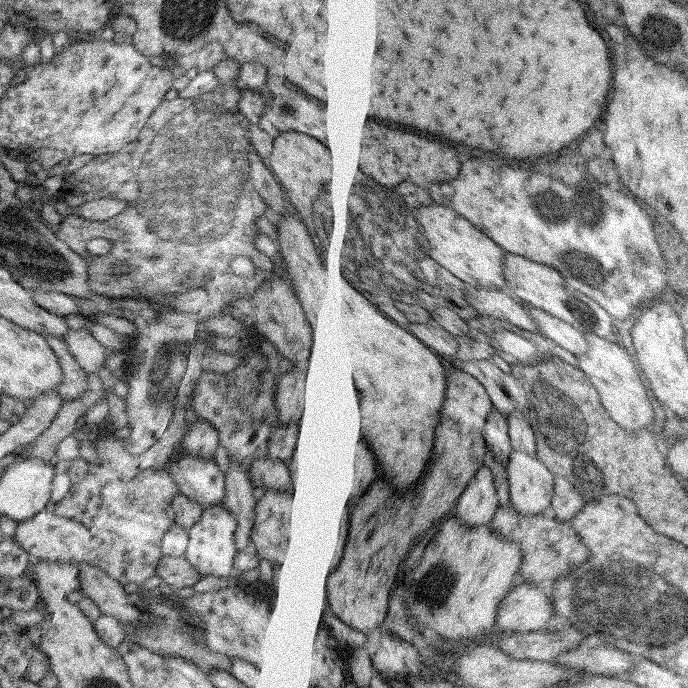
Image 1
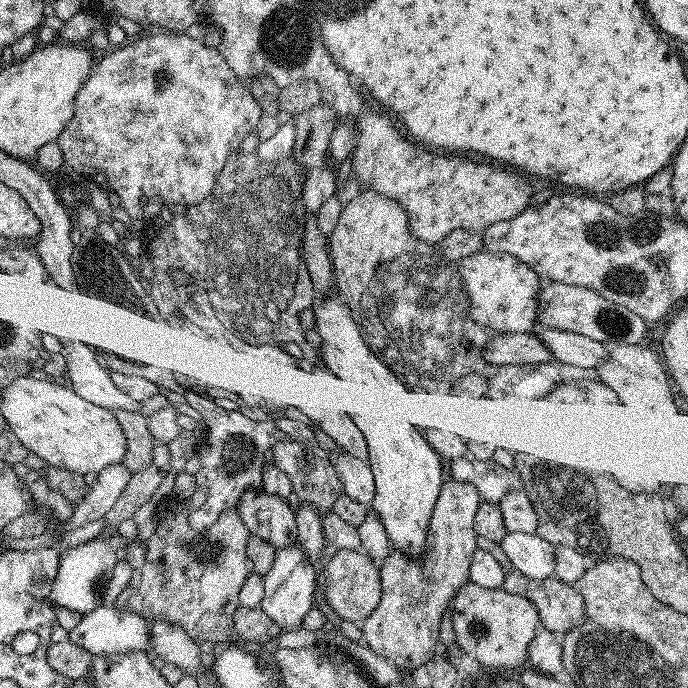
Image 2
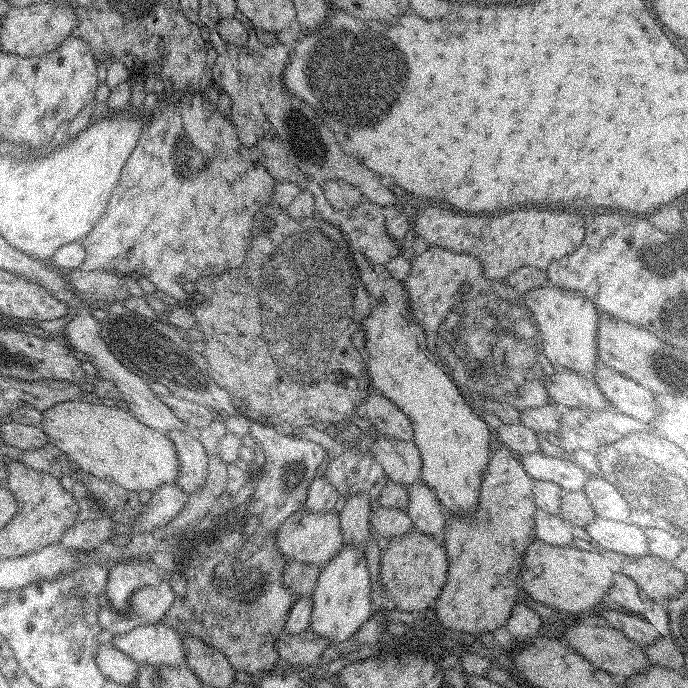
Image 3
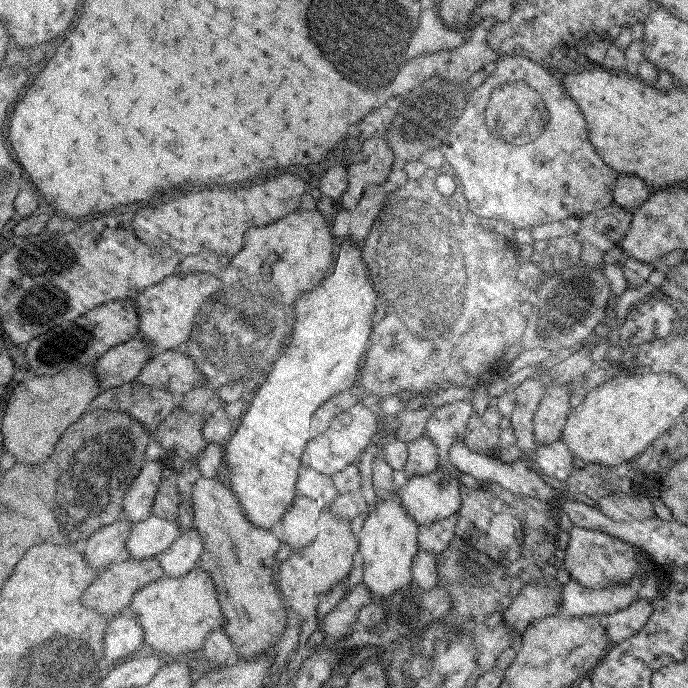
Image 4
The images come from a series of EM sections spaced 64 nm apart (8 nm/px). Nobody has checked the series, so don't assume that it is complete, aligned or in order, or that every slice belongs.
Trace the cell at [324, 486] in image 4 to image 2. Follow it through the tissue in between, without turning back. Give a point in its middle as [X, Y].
[372, 537]

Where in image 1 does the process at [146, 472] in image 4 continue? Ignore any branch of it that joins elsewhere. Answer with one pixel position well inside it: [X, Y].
[519, 435]

